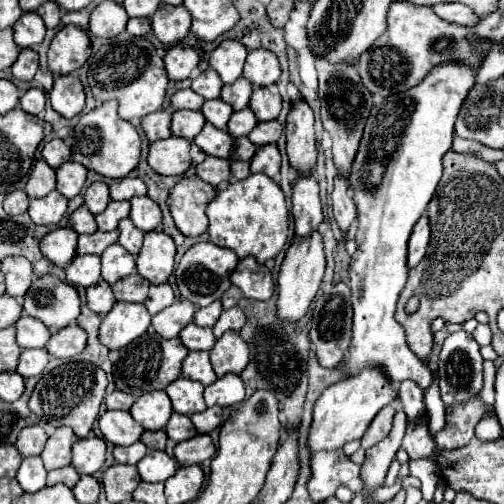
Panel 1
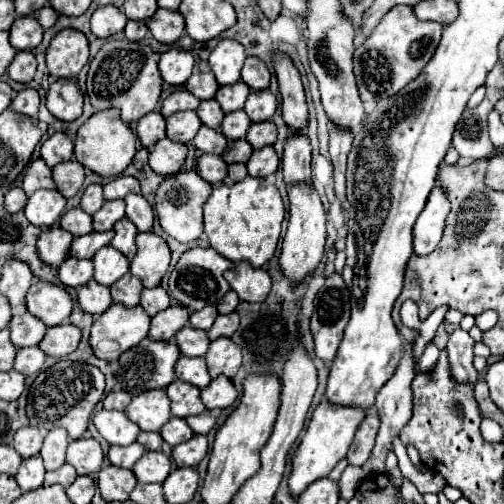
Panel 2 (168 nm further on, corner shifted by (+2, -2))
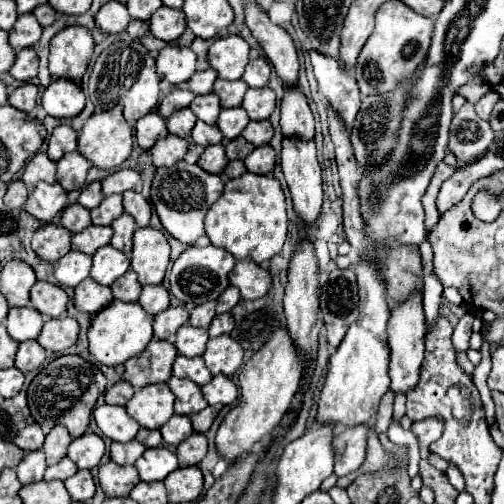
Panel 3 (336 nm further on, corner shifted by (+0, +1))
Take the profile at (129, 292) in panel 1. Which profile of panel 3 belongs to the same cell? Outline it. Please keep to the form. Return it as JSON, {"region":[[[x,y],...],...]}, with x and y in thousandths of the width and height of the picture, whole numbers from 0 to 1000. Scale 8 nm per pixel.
{"region":[[[254,536],[246,548],[238,548],[222,567],[226,591],[242,595],[242,599],[270,599],[282,575],[282,563],[274,560],[274,548],[266,536]]]}

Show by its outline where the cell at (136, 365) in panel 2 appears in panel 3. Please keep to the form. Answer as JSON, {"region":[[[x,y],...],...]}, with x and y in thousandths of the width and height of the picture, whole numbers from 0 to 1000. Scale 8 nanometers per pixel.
{"region":[[[306,671],[286,690],[286,698],[250,714],[246,754],[258,758],[266,770],[333,758],[333,750],[341,746],[341,722],[349,706],[353,706],[353,694],[341,679]]]}

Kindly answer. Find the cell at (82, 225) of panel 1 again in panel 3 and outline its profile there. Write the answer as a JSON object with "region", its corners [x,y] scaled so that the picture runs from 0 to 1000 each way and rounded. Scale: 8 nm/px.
{"region":[[[143,405],[143,409],[131,409],[127,421],[123,421],[123,448],[131,456],[139,456],[143,464],[151,460],[163,460],[167,452],[175,452],[183,440],[179,440],[179,417],[171,417],[167,409],[159,405]]]}

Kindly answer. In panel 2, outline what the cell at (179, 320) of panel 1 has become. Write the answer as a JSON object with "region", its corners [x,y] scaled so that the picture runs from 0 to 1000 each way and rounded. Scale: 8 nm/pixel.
{"region":[[[333,609],[317,617],[310,629],[302,629],[298,645],[298,669],[310,677],[341,677],[349,657],[365,645],[373,645],[377,613],[373,609]]]}

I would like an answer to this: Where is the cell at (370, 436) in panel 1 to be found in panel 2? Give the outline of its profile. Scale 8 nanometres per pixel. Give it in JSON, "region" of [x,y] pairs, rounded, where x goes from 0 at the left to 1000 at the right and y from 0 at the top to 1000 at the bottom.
{"region":[[[734,815],[722,827],[722,835],[714,839],[714,847],[702,863],[702,875],[694,883],[694,895],[687,903],[694,923],[722,923],[730,915],[730,903],[742,887],[742,871],[746,871],[746,859],[750,859],[750,843],[754,843],[750,823],[742,815]]]}

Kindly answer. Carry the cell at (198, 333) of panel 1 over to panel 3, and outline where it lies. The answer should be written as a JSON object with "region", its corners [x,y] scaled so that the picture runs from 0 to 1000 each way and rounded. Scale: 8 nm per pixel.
{"region":[[[365,643],[349,659],[349,679],[345,683],[349,683],[349,690],[353,690],[353,698],[361,706],[385,710],[385,706],[401,706],[405,702],[409,679],[413,679],[413,655]]]}

